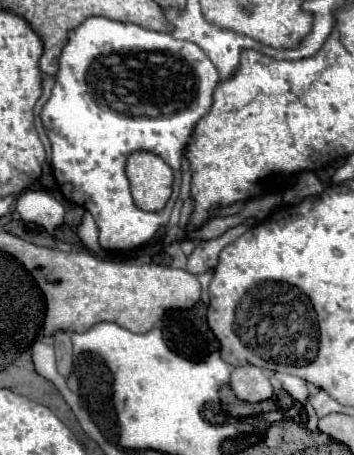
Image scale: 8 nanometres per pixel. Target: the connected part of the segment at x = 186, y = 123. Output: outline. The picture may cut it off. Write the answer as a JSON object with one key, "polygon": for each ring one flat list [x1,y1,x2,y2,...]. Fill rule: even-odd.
{"polygon":[[93,16,93,18,87,18,77,30,69,32,69,42,59,58,59,72,57,72,57,78,55,78,55,86,53,86,53,92,51,92,51,98,49,102,43,106,43,112,41,112,41,120,43,120,43,126,47,130,47,136,49,136,49,142,53,146,53,156,51,156,51,164,53,164,53,176,57,180,57,184,61,186,61,192,67,200,75,202,77,206,89,210,97,222,97,228,99,228,99,244,101,248,105,250,129,250,129,248,137,248,145,242,149,242,157,230,161,226,167,226,169,222,169,216,171,216,171,210,175,206,175,200,179,196,179,186,181,186,181,158,185,154,185,146,191,138,191,132,195,128,195,124,209,112,211,108,211,102,213,102,213,90,217,88,219,84,219,74,217,74,217,68,213,66,213,62,209,58,205,58,205,54,201,52,201,48,197,48,193,42,185,42,185,40,177,40,173,38,171,34,163,34,163,32,153,32,153,30,145,30,137,24,123,24,123,22,115,22,115,20,109,20,109,18,101,18,101,16],[137,150,145,150,145,152,153,152,157,156,161,156,175,172,175,184,173,184,173,196,171,200,167,202,167,206,161,210,161,212,143,212,135,206,133,202,133,196,131,196,131,190,129,190,129,180,125,176,125,164,127,164,127,158,137,152]]}

